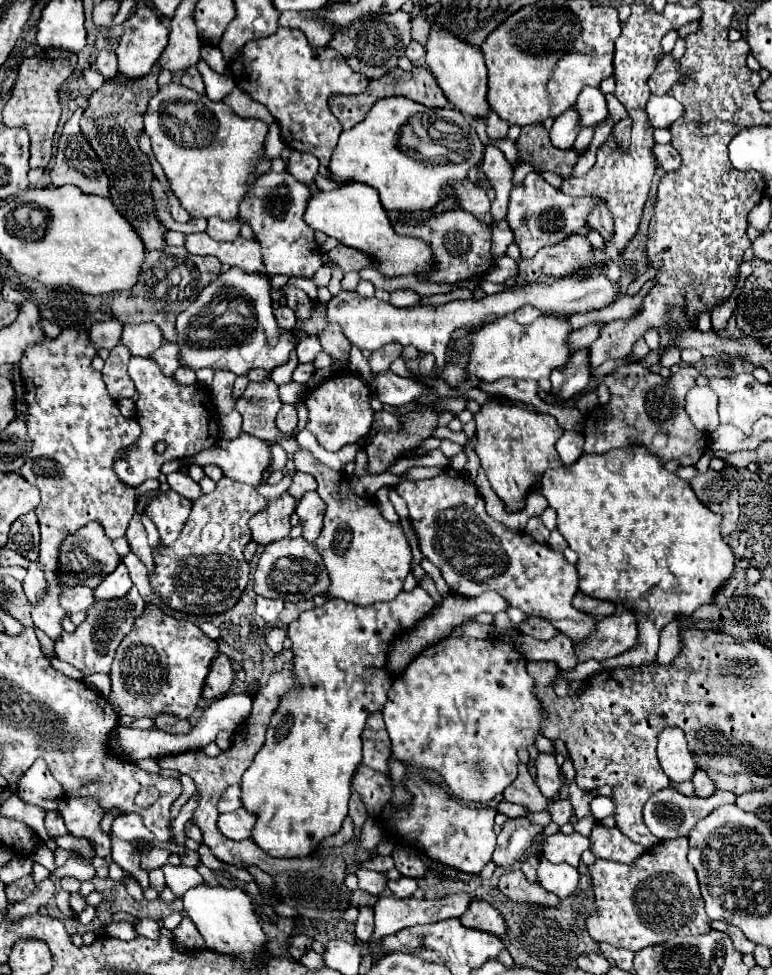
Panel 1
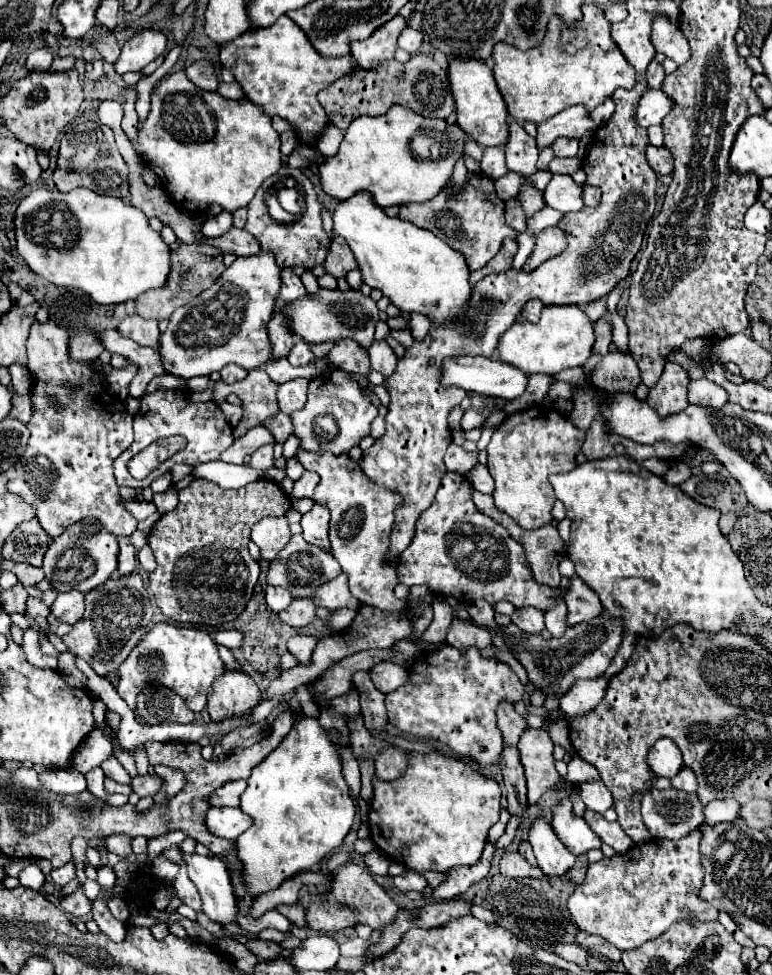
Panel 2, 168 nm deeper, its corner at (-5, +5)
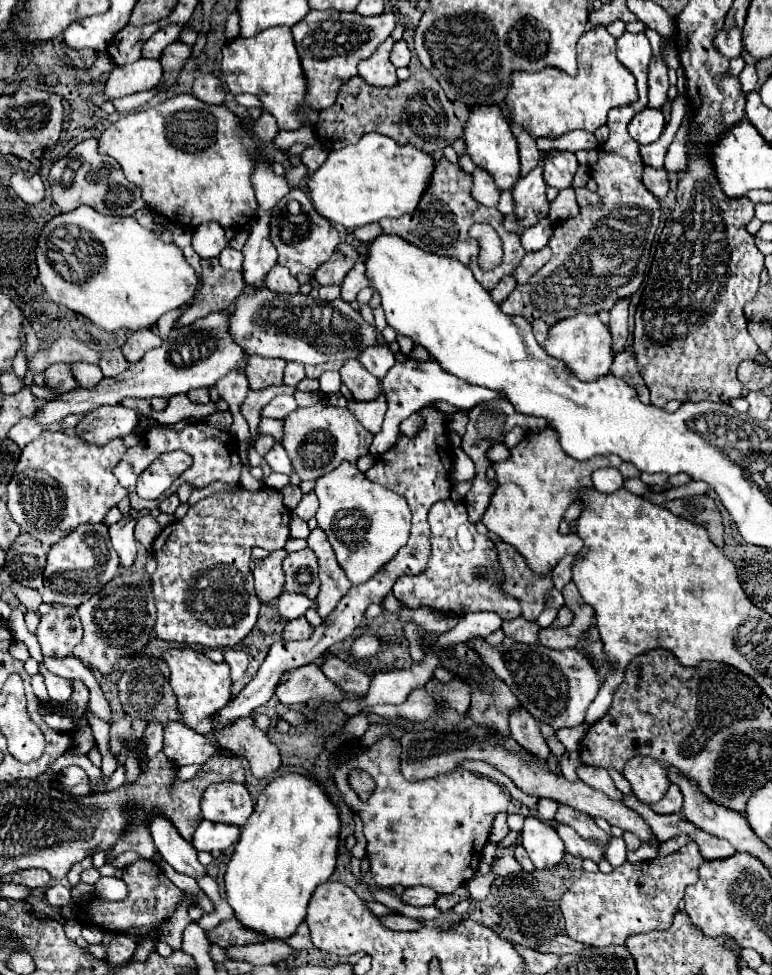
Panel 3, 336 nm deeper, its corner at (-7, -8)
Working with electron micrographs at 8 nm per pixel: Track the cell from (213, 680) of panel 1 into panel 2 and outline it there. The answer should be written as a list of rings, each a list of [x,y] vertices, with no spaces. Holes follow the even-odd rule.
[[[224,671],[208,691],[208,715],[214,723],[222,723],[228,717],[250,715],[260,701],[260,689],[250,675],[242,671]]]

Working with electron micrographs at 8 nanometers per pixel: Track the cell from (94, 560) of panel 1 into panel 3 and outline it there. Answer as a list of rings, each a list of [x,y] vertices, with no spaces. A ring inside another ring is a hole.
[[[84,524],[48,550],[42,598],[48,604],[64,604],[76,608],[100,592],[100,588],[104,588],[116,576],[118,566],[118,556],[108,540],[108,526]]]

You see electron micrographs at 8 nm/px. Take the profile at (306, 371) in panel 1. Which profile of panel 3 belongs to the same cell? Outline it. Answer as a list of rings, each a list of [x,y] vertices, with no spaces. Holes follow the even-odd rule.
[[[276,396],[274,400],[270,400],[264,408],[262,408],[262,416],[268,418],[280,418],[284,420],[290,412],[294,412],[298,408],[294,396]]]

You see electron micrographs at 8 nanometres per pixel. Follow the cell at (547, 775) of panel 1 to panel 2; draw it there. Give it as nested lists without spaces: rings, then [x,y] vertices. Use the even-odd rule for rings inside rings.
[[[524,729],[518,741],[520,763],[524,765],[526,773],[526,801],[528,807],[538,803],[538,799],[560,781],[558,771],[554,769],[552,759],[554,743],[544,729]]]

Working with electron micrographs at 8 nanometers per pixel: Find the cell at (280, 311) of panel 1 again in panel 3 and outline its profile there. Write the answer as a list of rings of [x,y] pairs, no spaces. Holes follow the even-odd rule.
[[[250,356],[248,366],[246,366],[246,376],[250,382],[252,390],[262,390],[272,384],[282,384],[286,360],[280,358],[260,358],[260,356]]]

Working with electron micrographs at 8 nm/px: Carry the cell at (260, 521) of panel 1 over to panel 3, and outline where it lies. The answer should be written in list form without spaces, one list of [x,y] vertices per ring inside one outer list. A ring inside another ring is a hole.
[[[274,550],[270,552],[264,560],[256,560],[254,566],[254,586],[256,594],[260,596],[260,602],[270,602],[282,594],[284,586],[284,572],[282,572],[282,562],[288,556],[288,552]]]

